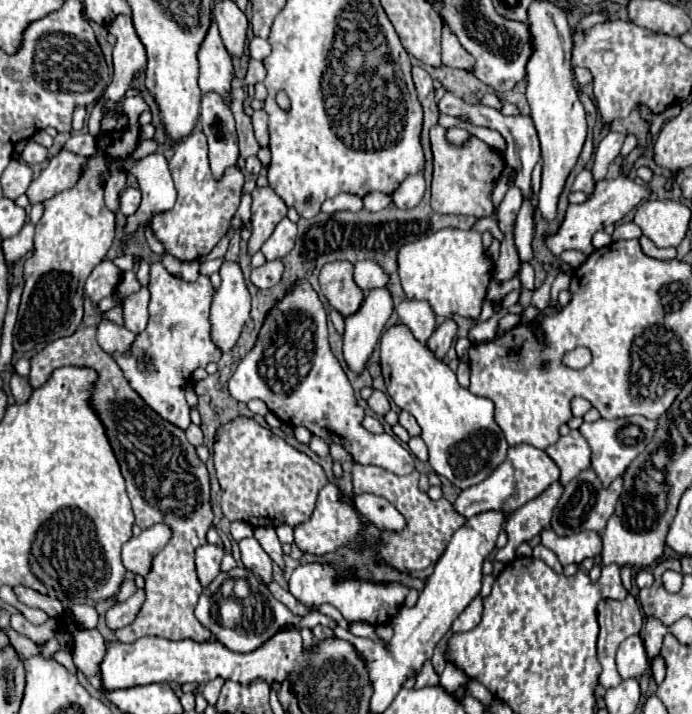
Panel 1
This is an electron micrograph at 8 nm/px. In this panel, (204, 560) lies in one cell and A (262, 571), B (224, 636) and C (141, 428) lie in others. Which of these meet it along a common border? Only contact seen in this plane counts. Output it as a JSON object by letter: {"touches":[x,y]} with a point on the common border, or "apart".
{"A":"apart","B":{"touches":[211,580]},"C":{"touches":[195,566]}}

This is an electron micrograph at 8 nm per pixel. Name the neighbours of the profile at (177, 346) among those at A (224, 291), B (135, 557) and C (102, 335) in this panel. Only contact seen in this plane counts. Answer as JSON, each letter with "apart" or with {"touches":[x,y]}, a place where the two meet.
{"A":{"touches":[210,324]},"B":"apart","C":{"touches":[128,349]}}

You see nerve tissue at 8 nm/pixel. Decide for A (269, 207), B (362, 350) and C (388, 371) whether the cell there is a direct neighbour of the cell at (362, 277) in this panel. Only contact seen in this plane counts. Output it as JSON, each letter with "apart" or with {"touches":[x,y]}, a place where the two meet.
{"A":"apart","B":{"touches":[375,288]},"C":"apart"}

